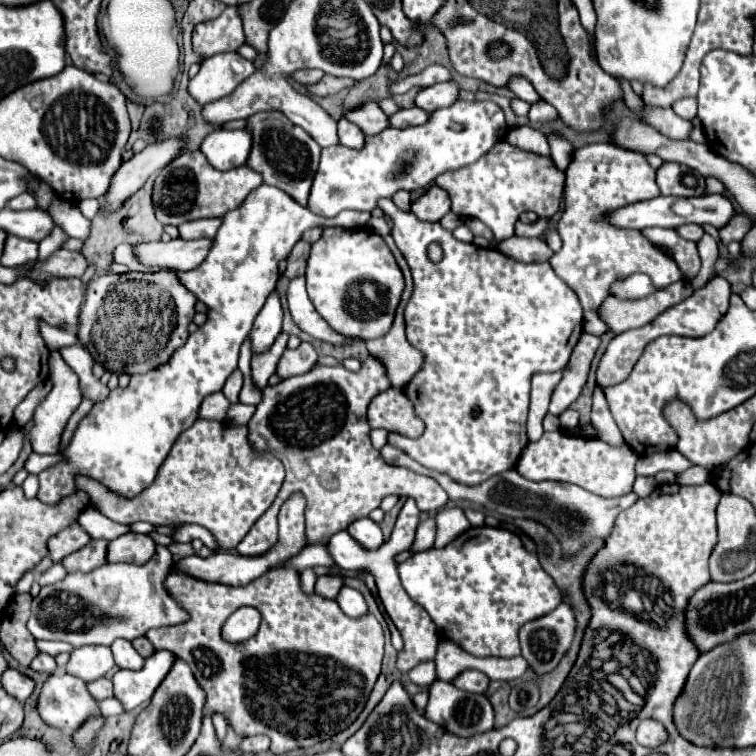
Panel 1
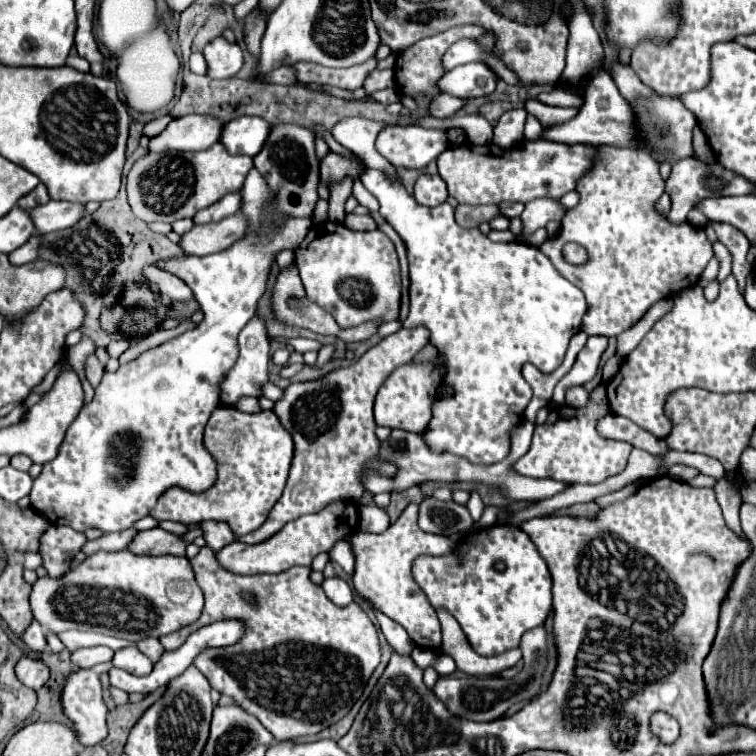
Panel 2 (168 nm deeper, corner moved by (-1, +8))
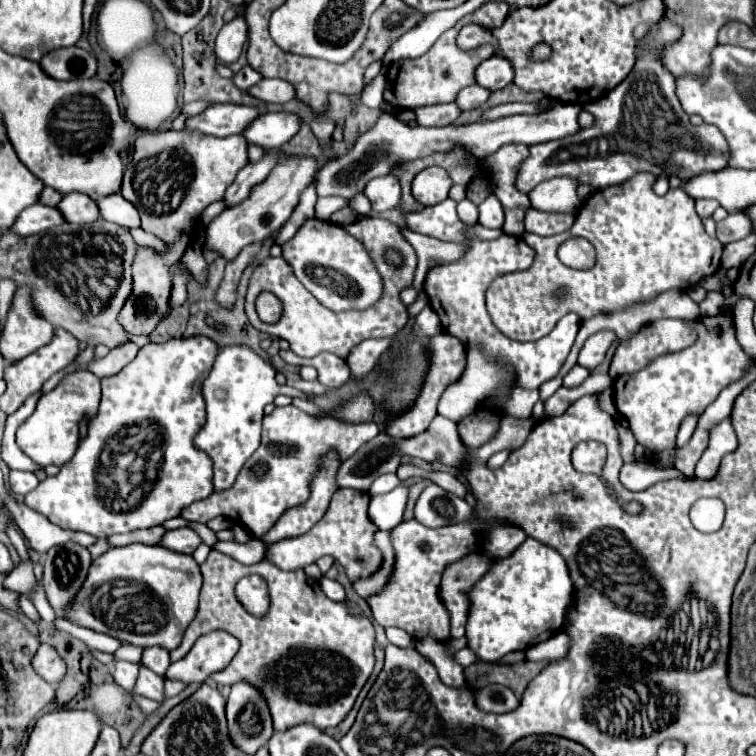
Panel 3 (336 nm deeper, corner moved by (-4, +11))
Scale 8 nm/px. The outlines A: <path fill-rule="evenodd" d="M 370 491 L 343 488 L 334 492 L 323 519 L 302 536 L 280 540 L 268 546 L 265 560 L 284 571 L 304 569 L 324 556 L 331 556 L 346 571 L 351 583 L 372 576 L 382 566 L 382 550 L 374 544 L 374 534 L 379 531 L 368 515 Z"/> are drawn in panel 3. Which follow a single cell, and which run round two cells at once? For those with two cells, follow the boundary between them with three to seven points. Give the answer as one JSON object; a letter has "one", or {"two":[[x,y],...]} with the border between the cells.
{"A":"one"}

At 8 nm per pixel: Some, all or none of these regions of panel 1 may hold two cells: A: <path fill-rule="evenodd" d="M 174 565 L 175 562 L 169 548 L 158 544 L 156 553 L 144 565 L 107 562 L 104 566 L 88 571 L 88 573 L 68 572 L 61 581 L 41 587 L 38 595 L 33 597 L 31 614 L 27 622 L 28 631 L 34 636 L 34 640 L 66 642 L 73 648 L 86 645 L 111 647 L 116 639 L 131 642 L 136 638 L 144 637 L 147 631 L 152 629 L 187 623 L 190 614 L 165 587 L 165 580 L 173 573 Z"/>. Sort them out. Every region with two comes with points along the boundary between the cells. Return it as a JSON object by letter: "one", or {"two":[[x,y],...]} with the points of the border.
{"A":"one"}

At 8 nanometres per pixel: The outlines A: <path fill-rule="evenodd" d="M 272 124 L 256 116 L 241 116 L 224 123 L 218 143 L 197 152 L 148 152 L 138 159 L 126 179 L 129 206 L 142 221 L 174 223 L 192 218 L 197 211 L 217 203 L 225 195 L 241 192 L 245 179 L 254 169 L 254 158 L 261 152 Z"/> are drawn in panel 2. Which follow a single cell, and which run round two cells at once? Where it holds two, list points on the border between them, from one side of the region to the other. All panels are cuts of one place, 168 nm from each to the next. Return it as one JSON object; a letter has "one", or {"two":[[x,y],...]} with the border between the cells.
{"A":{"two":[[220,141],[231,154],[245,154],[253,158]]}}

